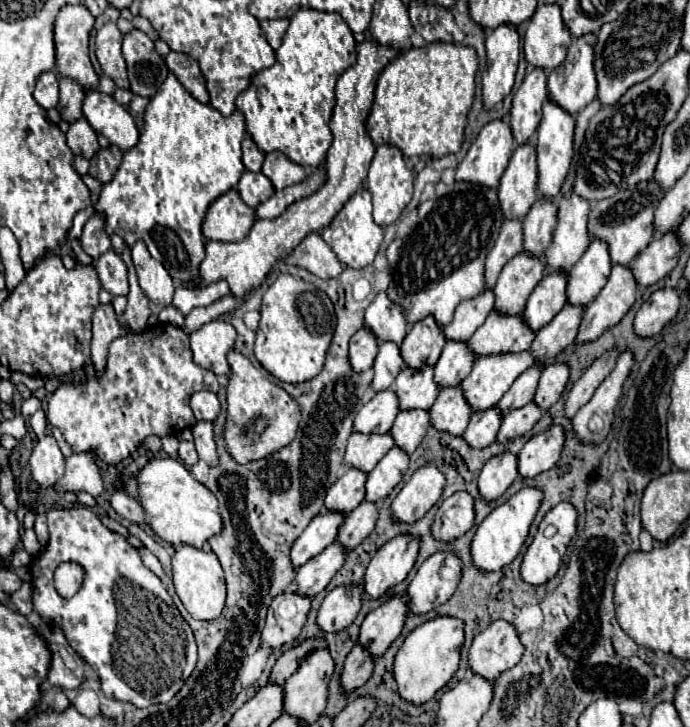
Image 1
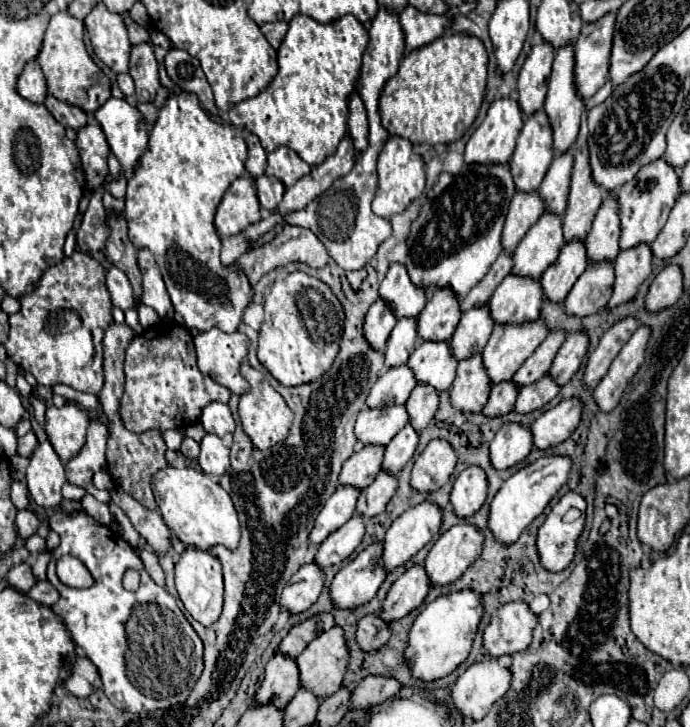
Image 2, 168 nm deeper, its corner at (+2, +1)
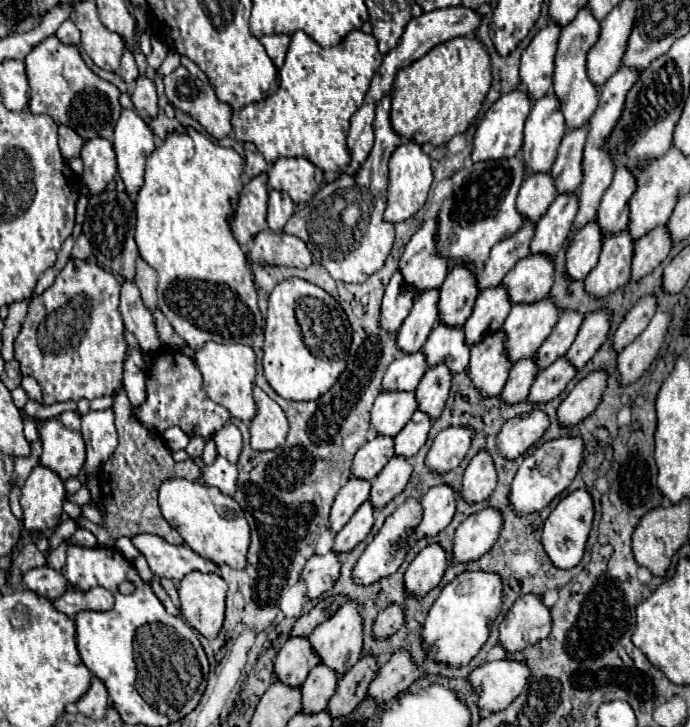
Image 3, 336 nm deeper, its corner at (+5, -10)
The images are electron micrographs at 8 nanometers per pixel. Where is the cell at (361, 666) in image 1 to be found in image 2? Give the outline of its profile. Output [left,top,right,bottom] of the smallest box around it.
[355,613,389,651]

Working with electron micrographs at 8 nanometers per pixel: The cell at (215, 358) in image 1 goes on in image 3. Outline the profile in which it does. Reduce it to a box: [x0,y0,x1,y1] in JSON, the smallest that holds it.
[194,342,256,424]

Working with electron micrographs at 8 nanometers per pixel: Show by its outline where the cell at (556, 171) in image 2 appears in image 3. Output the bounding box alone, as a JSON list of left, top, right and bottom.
[552,126,586,192]

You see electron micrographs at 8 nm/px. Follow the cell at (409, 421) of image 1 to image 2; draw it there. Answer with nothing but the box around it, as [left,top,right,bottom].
[405,385,439,431]

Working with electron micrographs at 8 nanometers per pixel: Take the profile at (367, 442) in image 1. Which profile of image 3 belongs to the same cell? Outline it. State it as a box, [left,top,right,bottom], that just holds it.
[372,392,416,436]

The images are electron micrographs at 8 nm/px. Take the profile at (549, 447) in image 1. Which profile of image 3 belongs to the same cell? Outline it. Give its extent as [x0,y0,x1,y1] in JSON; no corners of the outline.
[558,370,606,426]

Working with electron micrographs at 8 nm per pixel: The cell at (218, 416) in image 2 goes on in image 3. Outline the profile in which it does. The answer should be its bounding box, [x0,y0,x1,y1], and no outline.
[214,424,242,464]

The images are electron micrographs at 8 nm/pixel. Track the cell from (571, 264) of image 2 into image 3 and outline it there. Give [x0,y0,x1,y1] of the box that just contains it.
[566,220,604,280]

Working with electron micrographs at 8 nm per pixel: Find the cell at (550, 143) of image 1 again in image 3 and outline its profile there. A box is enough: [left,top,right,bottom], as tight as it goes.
[554,6,600,128]

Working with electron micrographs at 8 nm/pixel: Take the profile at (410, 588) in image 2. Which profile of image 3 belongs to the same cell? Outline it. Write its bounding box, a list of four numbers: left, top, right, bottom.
[406,544,448,596]

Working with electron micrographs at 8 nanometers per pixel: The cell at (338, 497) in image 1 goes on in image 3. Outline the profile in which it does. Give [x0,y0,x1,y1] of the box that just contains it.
[352,436,394,480]

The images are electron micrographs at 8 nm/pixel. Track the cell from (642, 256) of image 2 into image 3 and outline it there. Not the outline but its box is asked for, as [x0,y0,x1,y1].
[632,226,672,280]

